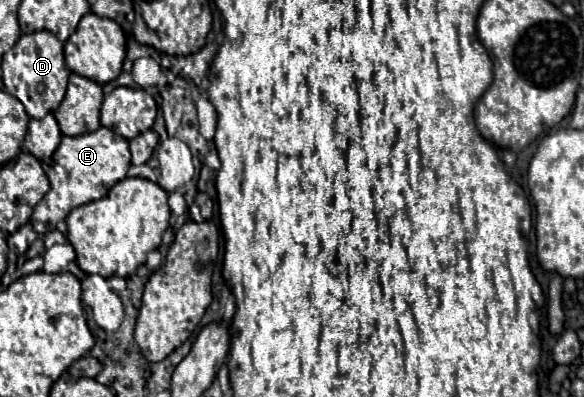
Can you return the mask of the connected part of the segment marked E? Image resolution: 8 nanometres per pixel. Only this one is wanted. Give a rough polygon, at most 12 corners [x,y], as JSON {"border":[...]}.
{"border":[[104,126],[64,136],[42,168],[50,190],[30,224],[56,230],[130,168],[128,142]]}

